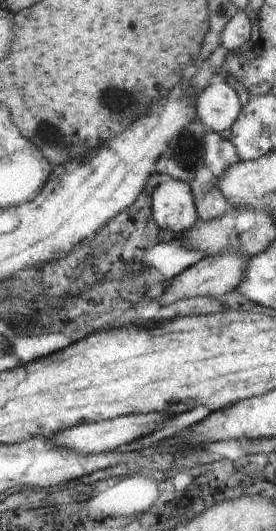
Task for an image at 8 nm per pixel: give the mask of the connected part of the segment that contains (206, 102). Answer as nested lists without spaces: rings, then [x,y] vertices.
[[[228,82],[211,83],[196,97],[195,107],[200,123],[213,132],[231,129],[243,111],[236,90]]]

